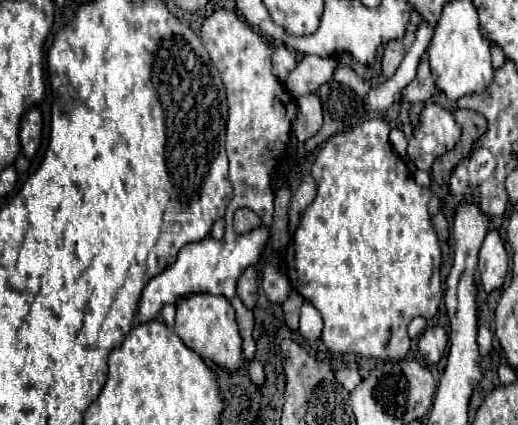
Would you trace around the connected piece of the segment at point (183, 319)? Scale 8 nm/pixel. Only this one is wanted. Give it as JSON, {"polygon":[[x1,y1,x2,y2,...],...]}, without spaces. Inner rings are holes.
{"polygon":[[190,295,176,305,176,335,200,357,210,359,224,373,234,373,242,367,242,335,236,323,236,311,226,297]]}

